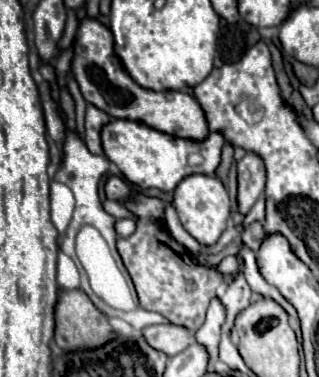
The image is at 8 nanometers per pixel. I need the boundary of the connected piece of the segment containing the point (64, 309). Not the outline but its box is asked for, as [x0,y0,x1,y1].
[54,289,116,351]

